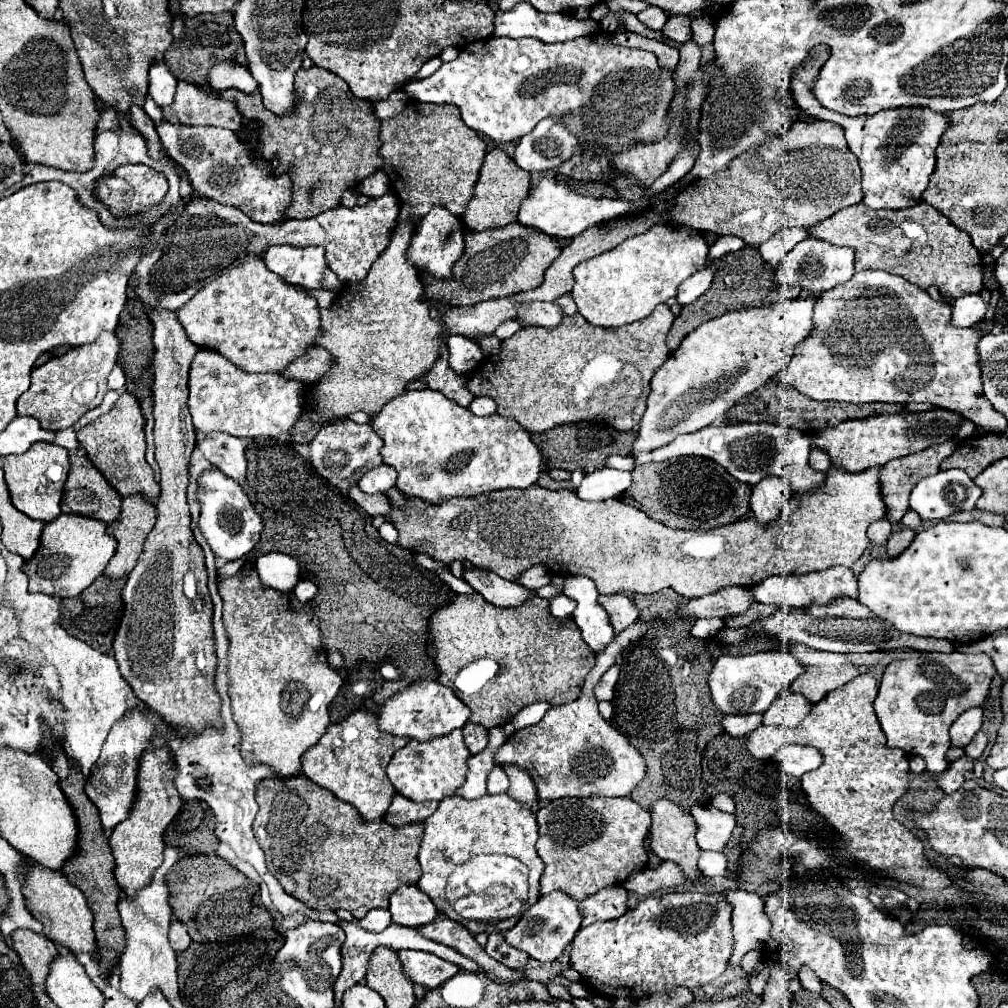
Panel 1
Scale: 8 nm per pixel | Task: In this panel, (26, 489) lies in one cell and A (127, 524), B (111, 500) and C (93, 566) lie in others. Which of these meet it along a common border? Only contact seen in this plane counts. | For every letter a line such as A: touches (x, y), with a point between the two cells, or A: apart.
A: apart
B: touches (64, 483)
C: touches (53, 518)

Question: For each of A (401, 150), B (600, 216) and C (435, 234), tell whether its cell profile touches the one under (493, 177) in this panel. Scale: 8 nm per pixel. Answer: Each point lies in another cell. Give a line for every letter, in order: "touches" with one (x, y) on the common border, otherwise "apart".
A: touches (474, 185)
B: touches (521, 202)
C: touches (463, 223)

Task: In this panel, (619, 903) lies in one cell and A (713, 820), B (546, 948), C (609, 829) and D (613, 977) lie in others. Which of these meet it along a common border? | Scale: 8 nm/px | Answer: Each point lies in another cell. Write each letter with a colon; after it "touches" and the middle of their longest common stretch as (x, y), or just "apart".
A: apart
B: touches (581, 914)
C: touches (600, 890)
D: touches (605, 920)

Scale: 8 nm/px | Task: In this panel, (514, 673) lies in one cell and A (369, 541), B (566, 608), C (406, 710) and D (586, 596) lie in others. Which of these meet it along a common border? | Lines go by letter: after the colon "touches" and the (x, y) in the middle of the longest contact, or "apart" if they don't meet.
A: touches (427, 637)
B: touches (555, 616)
C: touches (457, 697)
D: touches (581, 636)

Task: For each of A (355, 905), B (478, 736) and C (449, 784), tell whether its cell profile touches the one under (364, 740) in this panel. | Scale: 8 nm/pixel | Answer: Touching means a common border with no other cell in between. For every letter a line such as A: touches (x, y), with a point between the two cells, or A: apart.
A: touches (340, 798)
B: apart
C: touches (388, 765)

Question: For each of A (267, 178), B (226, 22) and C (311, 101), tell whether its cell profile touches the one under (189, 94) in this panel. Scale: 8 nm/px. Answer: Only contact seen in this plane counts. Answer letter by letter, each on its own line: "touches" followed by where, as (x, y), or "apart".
A: touches (193, 126)
B: touches (189, 81)
C: touches (234, 102)

